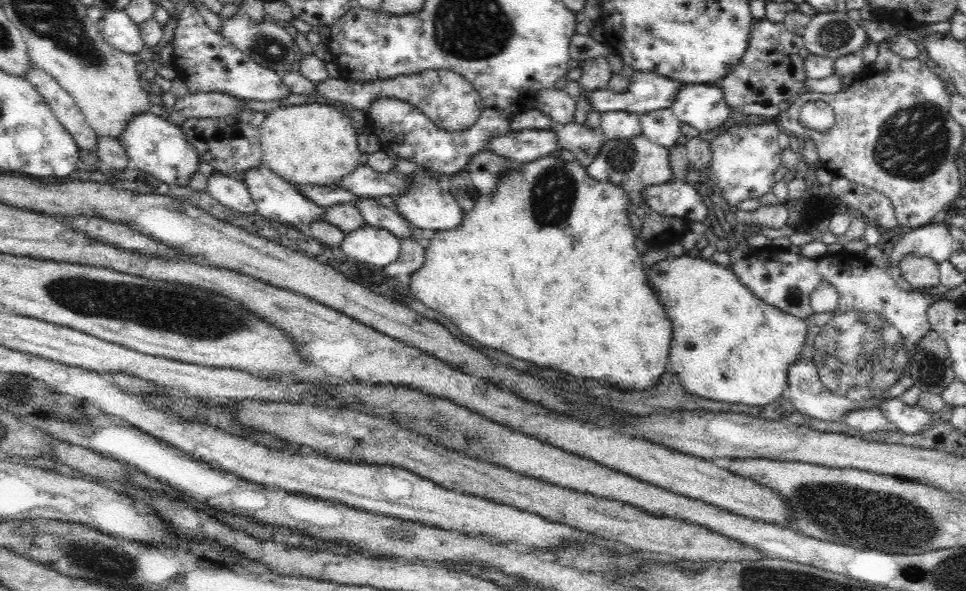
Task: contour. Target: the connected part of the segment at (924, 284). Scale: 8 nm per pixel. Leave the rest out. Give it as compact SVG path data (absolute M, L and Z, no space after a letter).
M908 254L898 262L902 276L910 282L910 286L914 286L914 290L918 288L934 288L940 286L940 264L936 264L932 258L924 258L924 256L914 256Z

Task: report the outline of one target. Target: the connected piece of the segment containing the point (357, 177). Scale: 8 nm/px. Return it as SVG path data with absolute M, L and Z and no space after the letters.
M362 164L352 174L346 174L344 178L340 178L336 186L356 196L362 196L364 200L376 200L378 196L400 196L410 190L410 184L412 180L396 172L394 168L386 174L380 174L372 170L368 164Z

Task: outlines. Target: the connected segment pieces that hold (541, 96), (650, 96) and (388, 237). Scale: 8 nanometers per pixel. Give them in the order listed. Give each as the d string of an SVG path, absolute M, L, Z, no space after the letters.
M556 88L540 90L534 100L538 104L538 110L548 114L556 124L572 124L576 120L574 112L578 102L572 100L564 90L556 90Z
M634 72L628 90L622 94L614 94L610 90L588 90L586 94L592 110L600 114L632 112L642 116L656 110L668 110L682 86L686 84L672 82L658 74Z
M360 226L354 232L348 232L340 244L340 250L358 262L372 266L388 266L398 260L402 240L388 230L374 226Z

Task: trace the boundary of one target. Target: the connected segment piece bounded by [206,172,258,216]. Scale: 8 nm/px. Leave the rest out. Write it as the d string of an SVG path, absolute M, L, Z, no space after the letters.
M214 172L208 178L206 192L230 210L244 212L244 214L250 214L250 216L258 212L252 196L250 196L250 190L242 180L236 180L236 178L224 176L220 172Z

